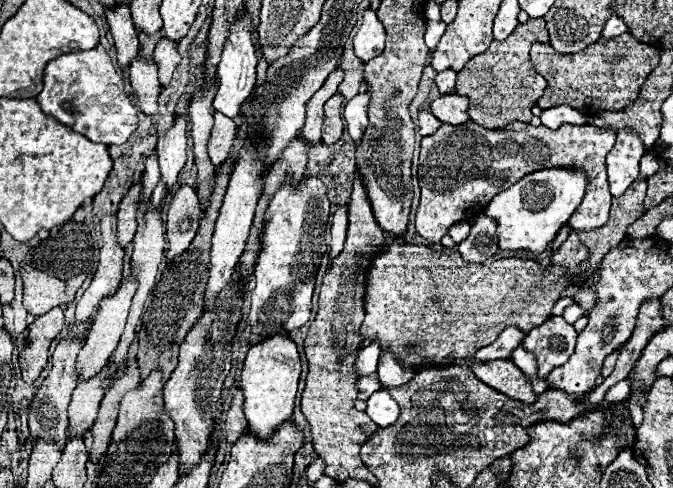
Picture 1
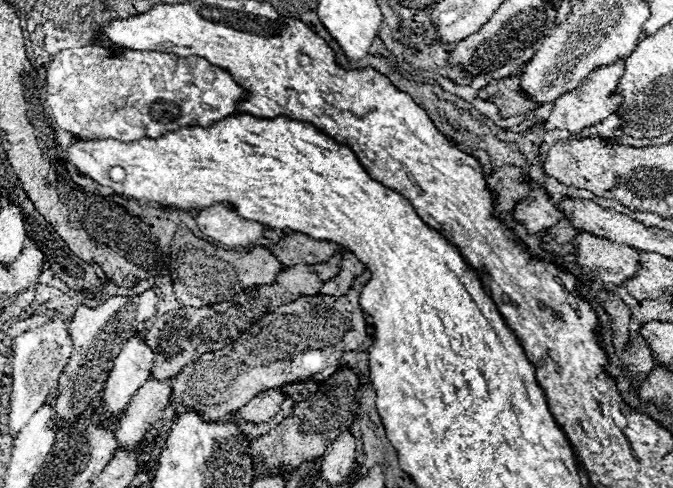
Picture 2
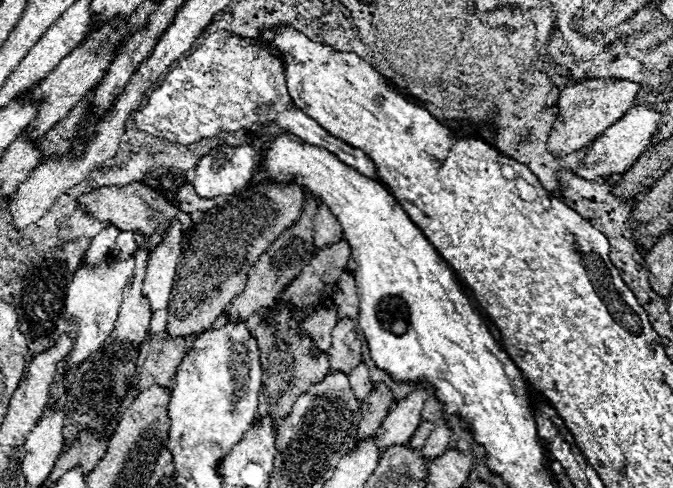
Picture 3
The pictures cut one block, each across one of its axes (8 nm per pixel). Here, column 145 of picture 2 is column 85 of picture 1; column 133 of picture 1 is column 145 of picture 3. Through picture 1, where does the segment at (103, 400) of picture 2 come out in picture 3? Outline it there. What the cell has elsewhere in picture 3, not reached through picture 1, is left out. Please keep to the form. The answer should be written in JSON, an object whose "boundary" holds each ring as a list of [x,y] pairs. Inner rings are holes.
{"boundary":[[[174,222],[164,242],[156,246],[154,254],[148,260],[144,278],[144,296],[150,302],[150,312],[168,308],[180,256],[180,244],[182,244],[182,224]]]}

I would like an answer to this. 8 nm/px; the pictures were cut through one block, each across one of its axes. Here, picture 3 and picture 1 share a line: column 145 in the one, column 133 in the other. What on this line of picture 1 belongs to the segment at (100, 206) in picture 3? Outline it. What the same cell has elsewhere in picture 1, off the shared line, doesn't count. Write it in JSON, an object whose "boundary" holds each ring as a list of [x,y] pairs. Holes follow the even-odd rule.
{"boundary":[[[136,182],[128,194],[122,198],[120,208],[116,212],[118,218],[118,244],[126,246],[128,242],[132,242],[138,222],[136,222],[136,214],[138,214],[138,206],[140,206],[140,194],[142,194],[142,184]]]}

